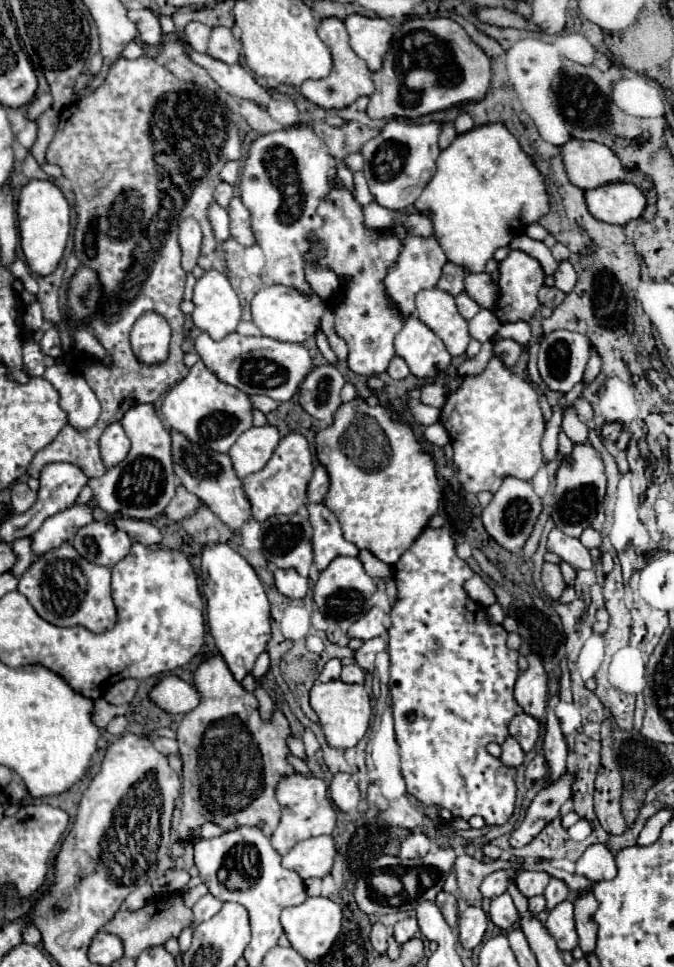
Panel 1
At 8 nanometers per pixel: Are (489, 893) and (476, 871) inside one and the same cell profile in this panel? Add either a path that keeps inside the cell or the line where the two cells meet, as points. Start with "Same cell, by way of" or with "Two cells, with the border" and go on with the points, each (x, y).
Two cells, with the border (483, 898), (479, 888), (482, 881), (488, 875), (507, 869), (516, 870), (518, 873)

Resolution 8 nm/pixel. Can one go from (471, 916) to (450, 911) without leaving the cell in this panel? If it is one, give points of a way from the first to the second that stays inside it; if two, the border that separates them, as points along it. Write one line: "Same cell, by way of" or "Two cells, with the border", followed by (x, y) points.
Two cells, with the border (456, 931), (458, 931), (457, 924), (459, 921), (459, 912), (461, 912), (462, 906)

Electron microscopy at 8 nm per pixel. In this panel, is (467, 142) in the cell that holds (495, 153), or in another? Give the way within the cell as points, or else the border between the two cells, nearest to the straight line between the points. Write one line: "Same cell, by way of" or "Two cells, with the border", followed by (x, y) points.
Same cell, by way of (482, 144)

